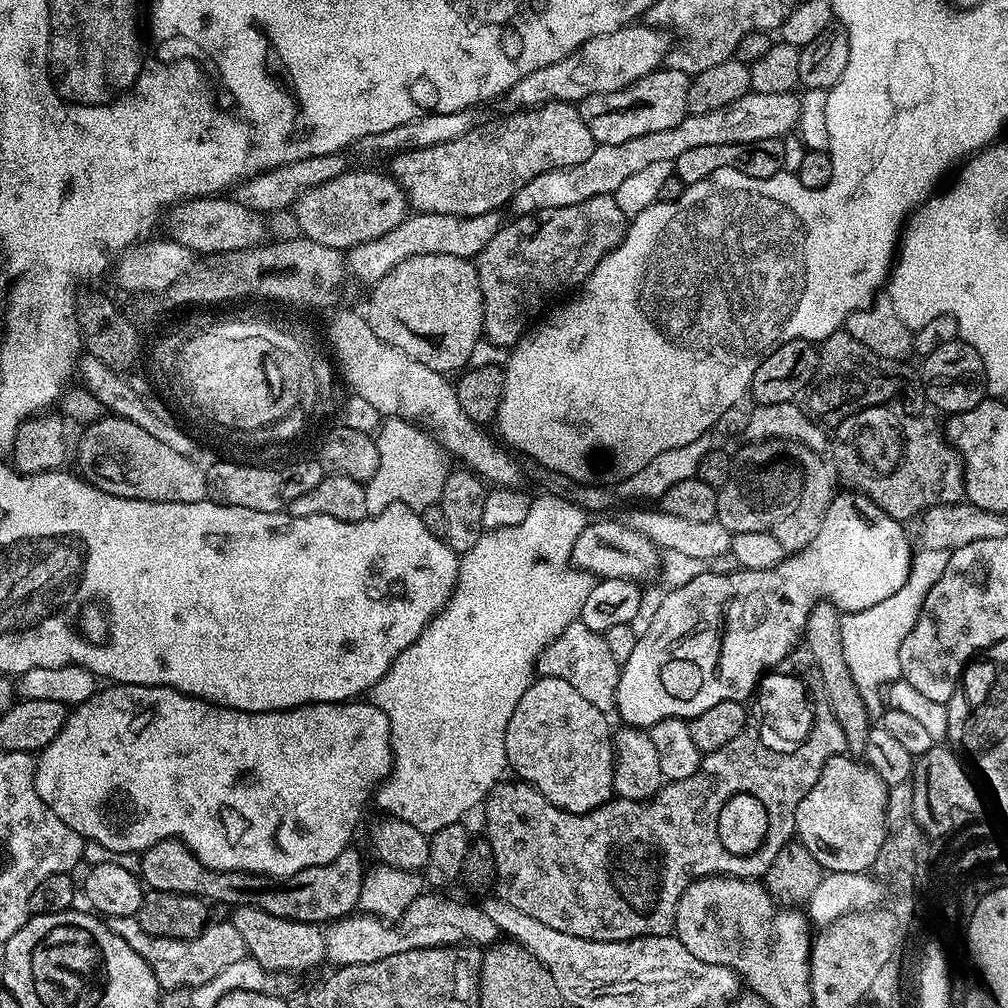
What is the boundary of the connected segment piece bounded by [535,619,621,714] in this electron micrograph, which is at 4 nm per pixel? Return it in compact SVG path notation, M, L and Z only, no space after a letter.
M575 620L554 642L542 650L540 657L536 659L535 671L541 677L553 676L578 690L590 706L594 706L600 712L608 714L616 707L616 691L620 681L621 665L614 662L609 653L603 635L592 632L581 620Z

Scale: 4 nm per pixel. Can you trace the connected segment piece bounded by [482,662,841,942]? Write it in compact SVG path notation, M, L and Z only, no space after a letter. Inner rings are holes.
M805 662L799 670L788 672L788 680L794 680L800 686L802 698L805 698L804 710L808 714L808 730L794 748L776 750L764 742L764 708L762 697L756 694L747 724L736 743L707 753L690 778L665 783L656 796L643 803L613 798L584 816L571 816L569 812L547 804L538 790L529 784L499 783L482 805L484 824L488 827L486 839L496 863L495 895L522 910L522 914L530 914L530 918L536 918L542 926L550 926L550 930L562 930L562 934L570 934L574 938L614 942L637 940L640 936L669 935L674 928L676 907L682 894L695 880L704 876L732 876L735 880L759 881L770 866L774 866L778 850L793 843L798 805L833 756L831 749L824 751L826 734L834 736L841 730L815 664ZM742 794L756 799L766 810L767 833L757 851L748 856L735 856L728 853L719 841L718 818L727 800Z

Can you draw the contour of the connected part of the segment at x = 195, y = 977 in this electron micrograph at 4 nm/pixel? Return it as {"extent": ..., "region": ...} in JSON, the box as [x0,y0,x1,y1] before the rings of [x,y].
{"extent":[114,916,246,990],"region":[[[135,916],[115,917],[114,931],[154,970],[156,981],[164,990],[200,987],[203,983],[214,979],[222,970],[233,965],[236,960],[245,959],[246,956],[242,938],[230,922],[209,923],[208,927],[193,940],[171,940],[146,934],[146,930],[142,930]]]}

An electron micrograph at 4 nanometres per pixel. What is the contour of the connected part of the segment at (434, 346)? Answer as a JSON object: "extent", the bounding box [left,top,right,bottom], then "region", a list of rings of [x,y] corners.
{"extent":[365,254,484,374],"region":[[[424,254],[400,262],[371,287],[365,316],[368,325],[388,345],[402,350],[424,366],[445,374],[463,369],[472,358],[474,346],[484,329],[484,303],[475,263],[458,255]]]}

